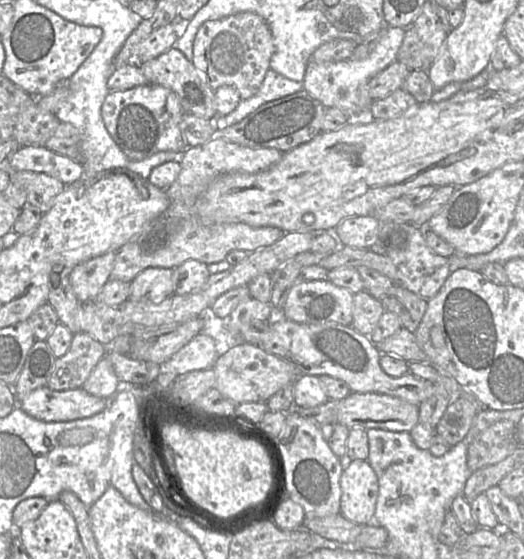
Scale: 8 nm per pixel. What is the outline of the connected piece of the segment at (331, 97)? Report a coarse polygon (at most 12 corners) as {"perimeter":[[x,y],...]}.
{"perimeter":[[386,27],[364,59],[310,60],[303,88],[369,119],[368,83],[396,61],[406,29]]}

